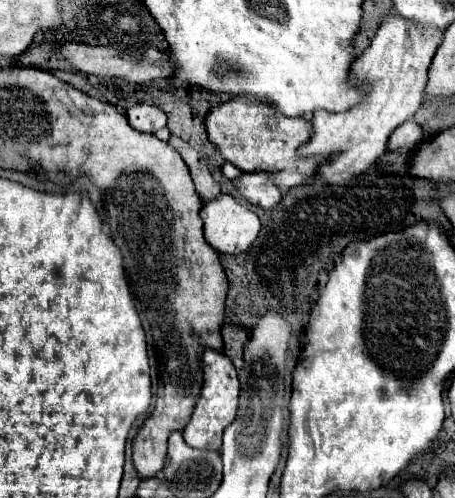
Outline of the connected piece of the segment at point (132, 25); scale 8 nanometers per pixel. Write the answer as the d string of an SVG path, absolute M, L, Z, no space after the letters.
M120 15L118 19L116 19L116 23L118 23L118 27L122 29L122 31L130 31L130 33L134 33L134 31L138 31L138 27L140 27L140 23L138 23L138 19L136 17L132 17L132 15Z

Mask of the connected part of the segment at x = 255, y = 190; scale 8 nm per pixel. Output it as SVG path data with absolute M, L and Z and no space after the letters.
M244 173L232 183L242 197L262 209L274 209L282 199L280 189L274 185L274 175L270 173Z

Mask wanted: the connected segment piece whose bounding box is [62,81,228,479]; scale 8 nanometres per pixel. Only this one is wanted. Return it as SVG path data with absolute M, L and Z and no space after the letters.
M62 81L62 119L70 119L70 123L78 123L78 127L86 127L86 115L82 115L82 111L90 111L90 103L94 103L94 151L86 151L86 155L78 159L78 167L74 167L74 177L86 173L98 185L106 207L106 221L110 227L110 235L124 255L124 267L126 267L132 293L136 295L140 311L146 311L148 315L158 357L166 357L160 363L160 373L174 373L174 375L162 375L158 385L156 407L148 417L148 421L140 427L132 443L134 467L138 471L138 477L148 479L148 477L156 477L164 469L166 445L168 445L170 433L184 431L198 403L198 397L202 391L200 355L208 347L222 349L220 327L224 323L224 301L228 291L228 279L218 261L218 253L204 239L202 219L200 219L202 201L194 191L190 171L182 161L180 153L172 149L168 143L160 141L156 135L134 131L126 123L126 115L118 111L118 107L114 107L112 103L94 99L88 93Z

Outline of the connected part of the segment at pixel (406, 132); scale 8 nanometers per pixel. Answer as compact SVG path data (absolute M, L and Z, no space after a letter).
M414 119L404 121L388 139L390 151L404 151L404 149L416 149L422 141L422 129Z

